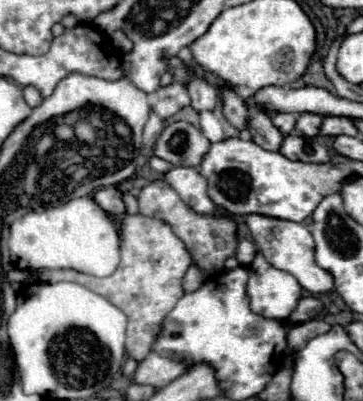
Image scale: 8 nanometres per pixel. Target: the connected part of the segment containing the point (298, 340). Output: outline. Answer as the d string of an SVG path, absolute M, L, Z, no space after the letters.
M309 320L309 322L301 322L301 324L295 324L287 330L287 348L297 352L301 348L305 348L305 344L319 336L319 334L325 334L329 332L329 324L323 322L323 320Z

